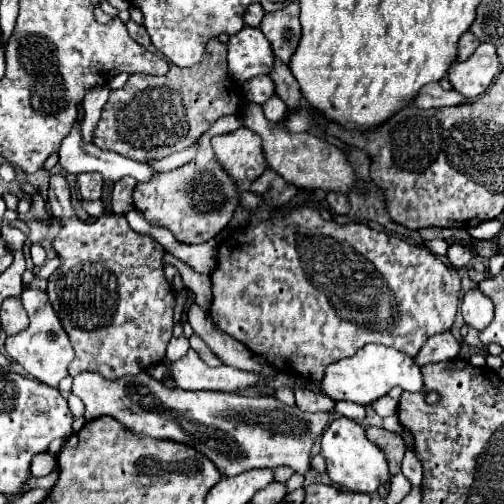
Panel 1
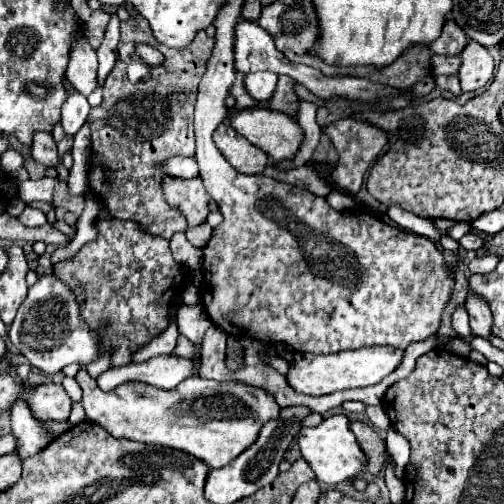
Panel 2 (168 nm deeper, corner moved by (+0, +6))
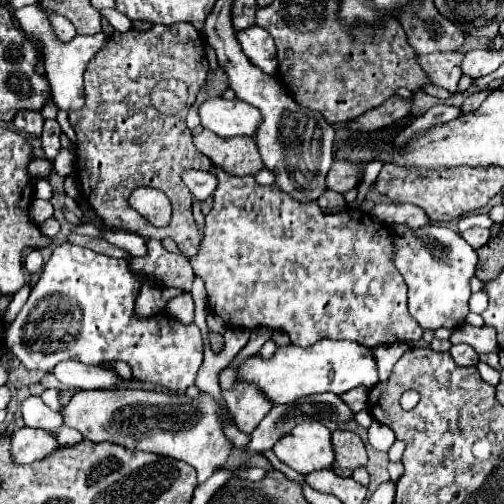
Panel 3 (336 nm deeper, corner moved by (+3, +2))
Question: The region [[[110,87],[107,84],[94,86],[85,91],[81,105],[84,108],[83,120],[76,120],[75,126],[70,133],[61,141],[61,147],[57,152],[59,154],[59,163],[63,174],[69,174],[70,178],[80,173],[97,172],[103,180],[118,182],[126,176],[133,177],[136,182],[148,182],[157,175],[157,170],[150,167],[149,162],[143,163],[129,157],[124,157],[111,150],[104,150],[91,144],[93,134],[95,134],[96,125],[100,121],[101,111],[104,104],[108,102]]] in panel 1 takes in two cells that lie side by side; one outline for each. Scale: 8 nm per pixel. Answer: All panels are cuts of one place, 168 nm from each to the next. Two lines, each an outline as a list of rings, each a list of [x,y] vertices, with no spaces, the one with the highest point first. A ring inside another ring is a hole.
[[[107,84],[94,86],[85,91],[81,102],[84,108],[81,138],[84,138],[84,142],[91,143],[96,125],[100,121],[101,111],[103,111],[104,104],[108,102],[110,91]]]
[[[76,120],[75,126],[70,133],[61,141],[61,147],[57,152],[59,154],[59,163],[63,174],[69,174],[70,178],[77,176],[80,173],[97,172],[103,180],[118,182],[126,176],[133,177],[136,182],[148,182],[157,175],[157,170],[150,167],[149,162],[143,163],[129,157],[124,157],[111,150],[104,150],[96,147],[96,145],[84,142],[81,138],[82,120]]]

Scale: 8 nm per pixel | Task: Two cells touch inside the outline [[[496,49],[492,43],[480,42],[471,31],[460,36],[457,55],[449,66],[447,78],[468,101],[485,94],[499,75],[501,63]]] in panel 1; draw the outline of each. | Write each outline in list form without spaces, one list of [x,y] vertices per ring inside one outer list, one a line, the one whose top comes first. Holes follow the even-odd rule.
[[[465,31],[465,33],[460,36],[460,40],[457,43],[457,55],[454,61],[466,61],[466,59],[472,56],[472,53],[474,53],[480,43],[481,42],[476,39],[476,36],[474,36],[471,31]]]
[[[481,42],[466,61],[454,61],[449,66],[447,74],[449,82],[468,101],[485,94],[495,82],[495,77],[499,75],[501,63],[496,49],[492,43]]]

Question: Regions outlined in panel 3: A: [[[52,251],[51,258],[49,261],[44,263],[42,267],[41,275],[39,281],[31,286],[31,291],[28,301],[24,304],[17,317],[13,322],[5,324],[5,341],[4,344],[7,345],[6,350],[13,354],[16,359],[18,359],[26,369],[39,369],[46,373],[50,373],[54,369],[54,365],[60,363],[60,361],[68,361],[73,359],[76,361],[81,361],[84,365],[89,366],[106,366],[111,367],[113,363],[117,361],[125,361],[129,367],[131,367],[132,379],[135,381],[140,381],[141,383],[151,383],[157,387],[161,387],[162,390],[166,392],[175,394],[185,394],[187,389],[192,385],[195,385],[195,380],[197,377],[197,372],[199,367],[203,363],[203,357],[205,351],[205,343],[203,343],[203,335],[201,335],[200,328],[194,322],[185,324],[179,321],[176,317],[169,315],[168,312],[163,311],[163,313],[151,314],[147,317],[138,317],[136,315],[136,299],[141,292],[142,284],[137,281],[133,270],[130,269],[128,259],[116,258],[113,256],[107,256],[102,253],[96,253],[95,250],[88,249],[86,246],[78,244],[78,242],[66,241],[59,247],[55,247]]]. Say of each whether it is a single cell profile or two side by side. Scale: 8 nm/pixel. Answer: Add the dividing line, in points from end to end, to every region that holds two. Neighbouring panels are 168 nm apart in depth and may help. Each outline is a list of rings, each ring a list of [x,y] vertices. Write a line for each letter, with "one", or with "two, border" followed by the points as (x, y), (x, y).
A: one

